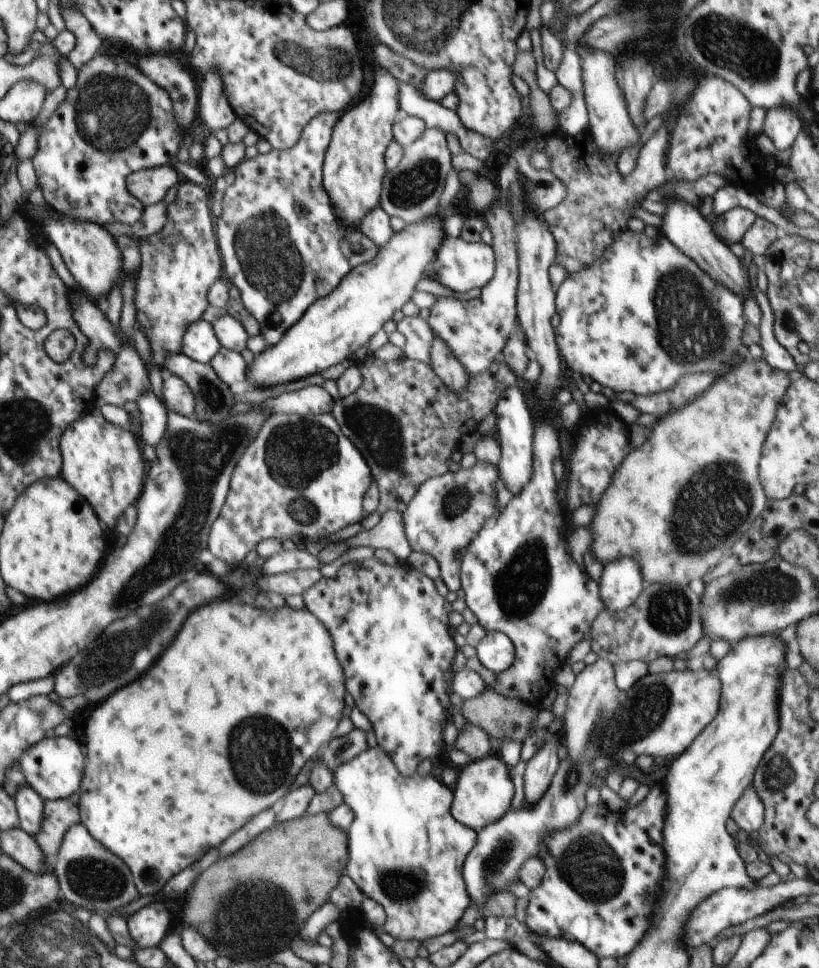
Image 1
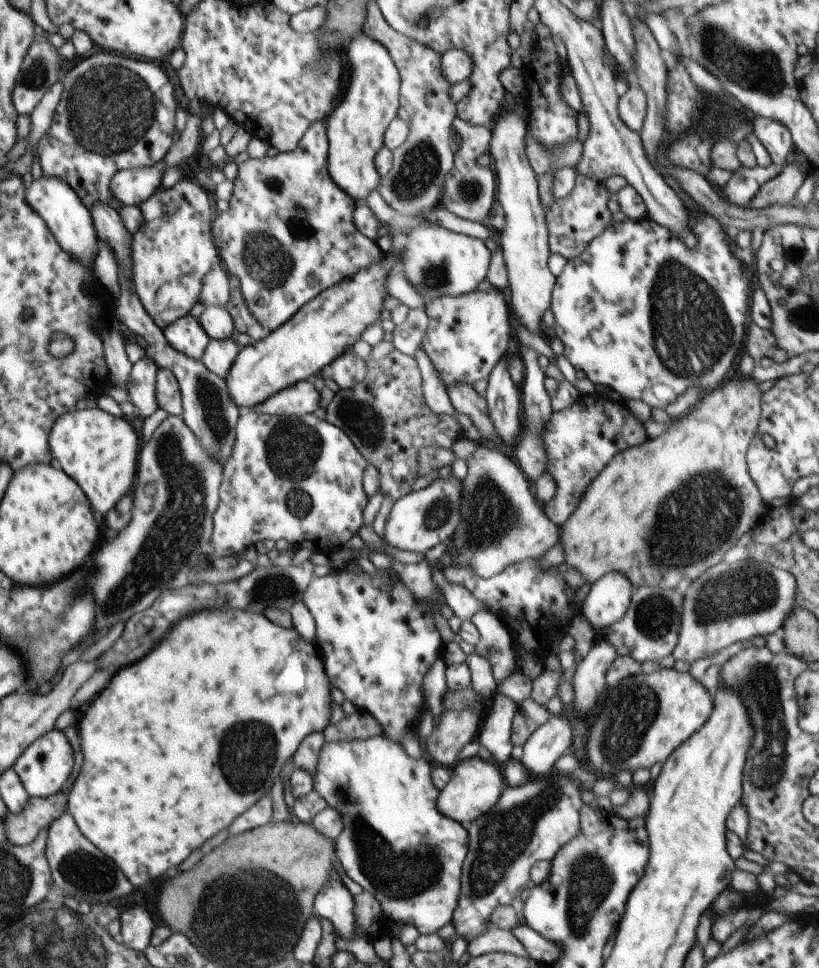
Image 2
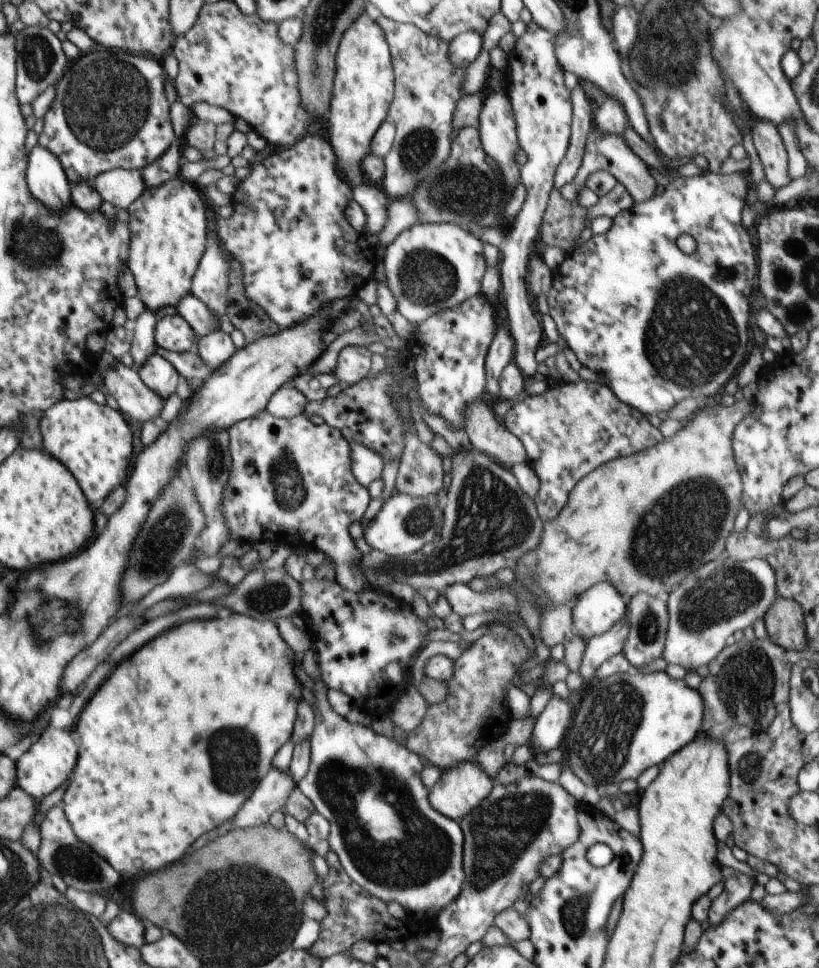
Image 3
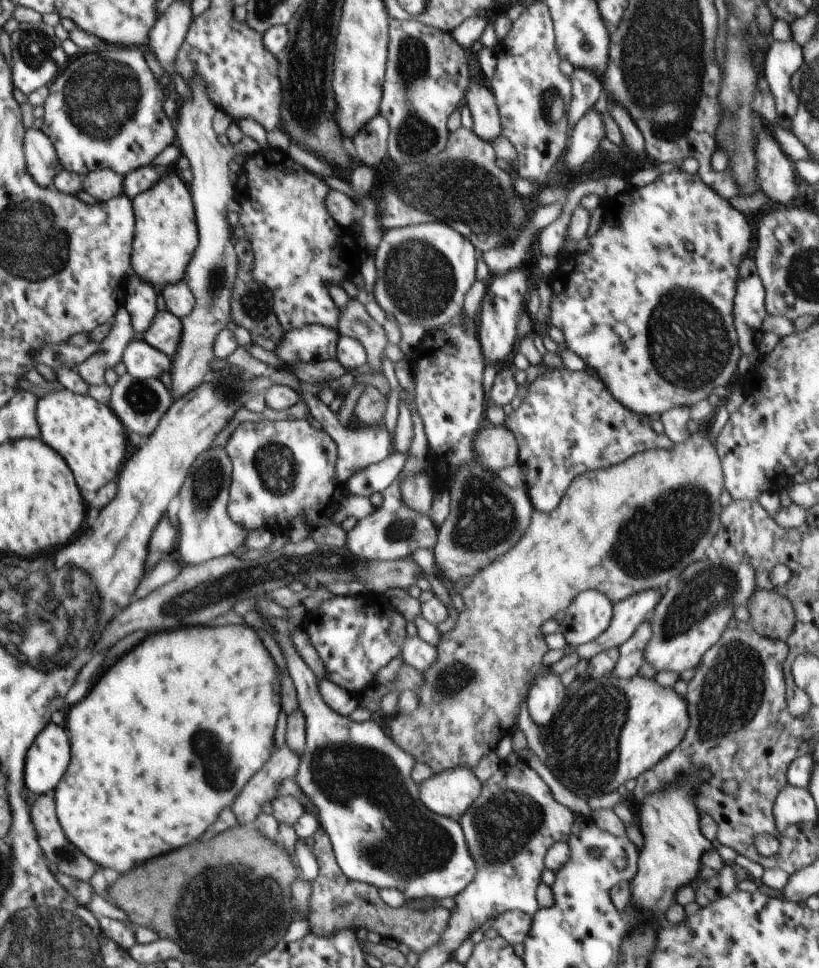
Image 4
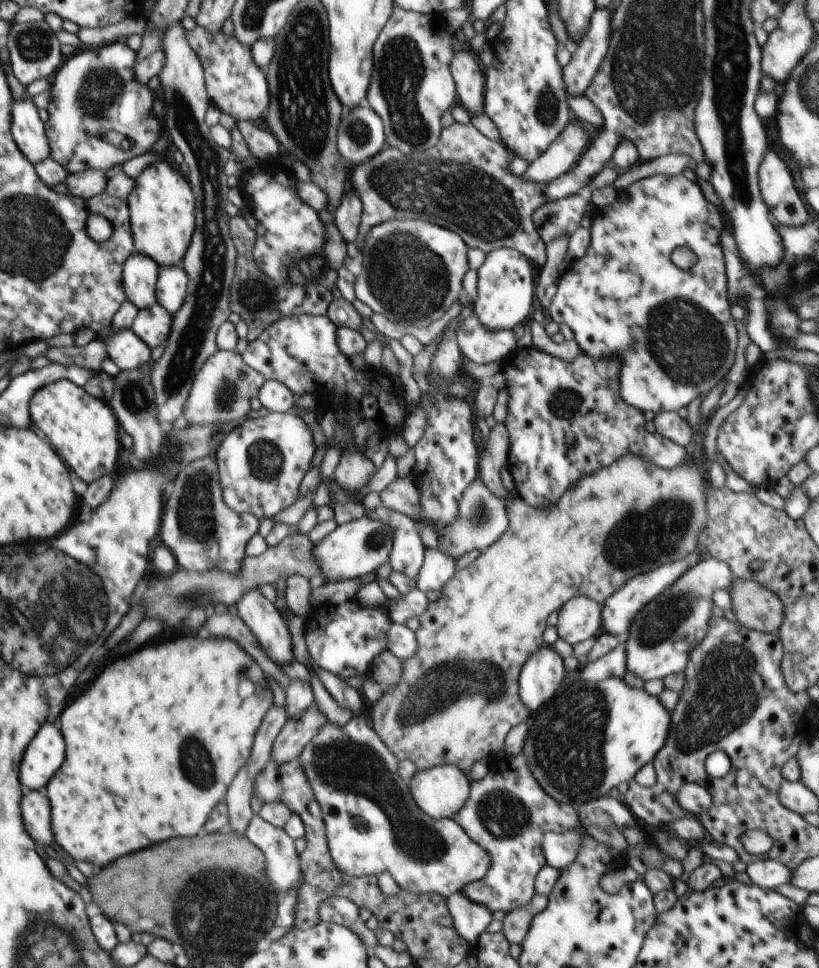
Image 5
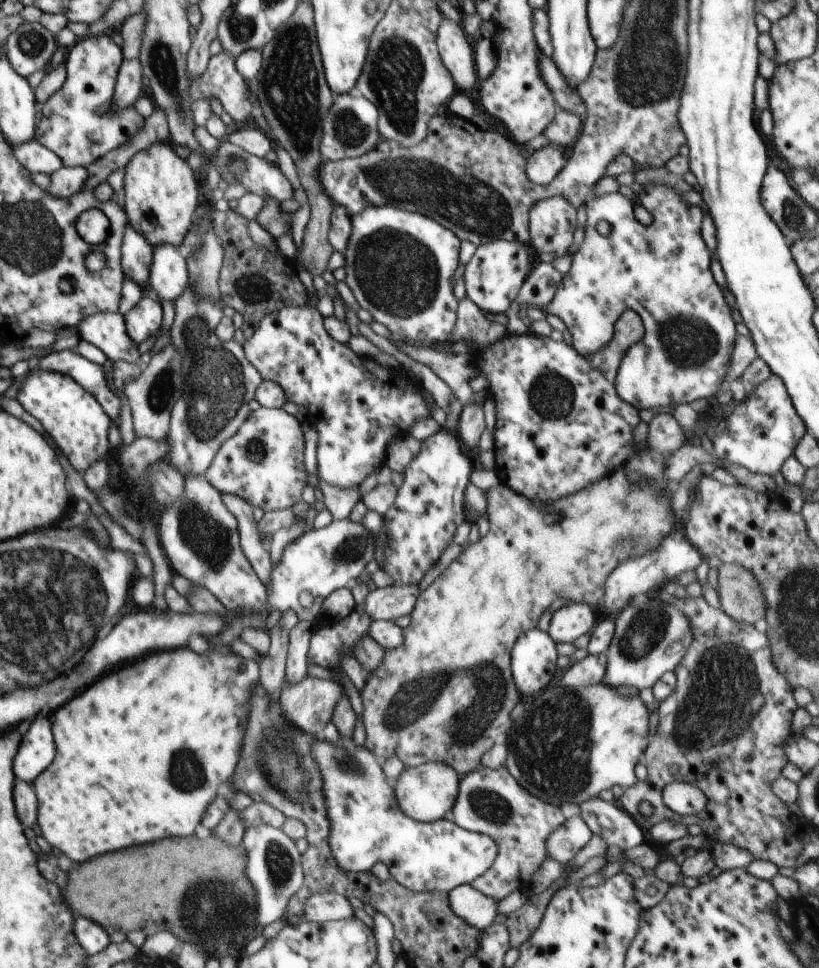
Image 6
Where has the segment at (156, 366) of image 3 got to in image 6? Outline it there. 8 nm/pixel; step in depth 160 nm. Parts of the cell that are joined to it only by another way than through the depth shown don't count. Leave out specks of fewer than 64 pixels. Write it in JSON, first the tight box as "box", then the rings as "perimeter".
{"box":[74,313,140,363],"perimeter":[[[98,313],[79,323],[74,329],[81,339],[102,350],[107,363],[125,360],[140,362],[138,345],[128,336],[125,318],[119,313]]]}

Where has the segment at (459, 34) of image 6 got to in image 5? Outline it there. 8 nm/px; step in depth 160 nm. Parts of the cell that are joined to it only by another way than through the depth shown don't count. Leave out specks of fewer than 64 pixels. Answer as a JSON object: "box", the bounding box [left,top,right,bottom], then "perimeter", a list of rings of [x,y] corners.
{"box":[450,51,485,116],"perimeter":[[[472,51],[456,52],[450,70],[455,80],[457,100],[472,116],[484,114],[485,75]]]}

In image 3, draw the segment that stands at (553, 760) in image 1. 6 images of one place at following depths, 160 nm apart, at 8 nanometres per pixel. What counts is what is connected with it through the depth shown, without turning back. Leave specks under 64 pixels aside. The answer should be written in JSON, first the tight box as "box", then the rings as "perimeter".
{"box":[530,694,571,754],"perimeter":[[[553,694],[546,708],[537,716],[530,742],[533,750],[546,754],[558,748],[564,742],[571,722],[571,704]]]}

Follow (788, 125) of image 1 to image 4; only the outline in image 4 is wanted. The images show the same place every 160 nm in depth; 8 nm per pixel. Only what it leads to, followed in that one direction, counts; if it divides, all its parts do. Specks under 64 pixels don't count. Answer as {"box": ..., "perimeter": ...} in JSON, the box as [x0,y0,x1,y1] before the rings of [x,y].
{"box":[755,134,797,206],"perimeter":[[[762,134],[755,146],[756,183],[769,198],[770,206],[793,204],[797,196],[796,174],[788,155],[770,134]]]}

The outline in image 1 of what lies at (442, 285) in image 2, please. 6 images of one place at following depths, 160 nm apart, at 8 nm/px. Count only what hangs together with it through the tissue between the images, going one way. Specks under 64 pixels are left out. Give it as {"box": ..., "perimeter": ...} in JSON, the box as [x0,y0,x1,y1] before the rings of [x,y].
{"box":[425,236,495,292],"perimeter":[[[446,236],[443,245],[438,249],[435,261],[425,274],[454,292],[468,292],[468,290],[486,286],[492,280],[494,273],[495,254],[491,245],[484,241],[468,243],[460,236]]]}

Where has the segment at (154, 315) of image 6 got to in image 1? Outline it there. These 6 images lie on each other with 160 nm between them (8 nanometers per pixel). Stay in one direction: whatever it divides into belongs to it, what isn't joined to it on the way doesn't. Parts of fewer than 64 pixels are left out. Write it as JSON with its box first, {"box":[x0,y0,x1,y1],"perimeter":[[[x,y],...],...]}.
{"box":[181,319,221,363],"perimeter":[[[200,319],[186,329],[181,352],[192,360],[209,363],[221,348],[213,324]]]}

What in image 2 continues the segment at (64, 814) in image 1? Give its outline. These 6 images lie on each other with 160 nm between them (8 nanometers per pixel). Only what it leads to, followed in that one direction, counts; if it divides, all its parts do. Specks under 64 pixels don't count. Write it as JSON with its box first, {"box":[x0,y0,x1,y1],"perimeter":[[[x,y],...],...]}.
{"box":[3,793,68,846],"perimeter":[[[67,793],[52,797],[32,797],[20,814],[8,813],[3,820],[8,840],[15,845],[28,846],[40,838],[40,832],[48,830],[56,820],[68,812]]]}

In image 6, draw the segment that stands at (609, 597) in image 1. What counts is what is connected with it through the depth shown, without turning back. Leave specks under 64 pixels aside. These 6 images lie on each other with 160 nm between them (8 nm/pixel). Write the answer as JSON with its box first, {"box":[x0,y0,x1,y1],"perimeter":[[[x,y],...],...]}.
{"box":[548,602,597,643],"perimeter":[[[571,602],[551,614],[548,634],[555,643],[571,642],[588,634],[597,624],[589,604]]]}

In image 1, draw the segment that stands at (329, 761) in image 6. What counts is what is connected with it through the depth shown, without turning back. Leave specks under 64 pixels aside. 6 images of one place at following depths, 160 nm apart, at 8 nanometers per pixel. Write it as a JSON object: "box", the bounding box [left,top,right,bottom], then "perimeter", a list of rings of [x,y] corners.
{"box":[333,746,477,944],"perimeter":[[[379,746],[374,748],[370,747],[366,752],[359,754],[356,758],[350,759],[346,764],[339,766],[333,773],[333,784],[340,789],[340,792],[343,794],[343,802],[352,808],[355,814],[350,828],[346,831],[349,840],[349,859],[345,868],[345,874],[354,881],[354,884],[366,894],[366,896],[382,904],[386,913],[386,921],[381,929],[395,939],[418,941],[420,944],[422,944],[424,940],[428,940],[428,938],[434,938],[434,936],[439,937],[446,934],[446,932],[454,931],[454,927],[462,918],[464,910],[468,908],[471,901],[464,882],[463,864],[468,853],[476,844],[477,832],[472,830],[469,826],[458,822],[452,816],[452,789],[448,788],[441,781],[435,780],[432,774],[428,776],[419,776],[417,773],[414,773],[412,776],[405,777],[403,774],[400,774],[400,771],[387,755],[387,752],[384,752]]]}

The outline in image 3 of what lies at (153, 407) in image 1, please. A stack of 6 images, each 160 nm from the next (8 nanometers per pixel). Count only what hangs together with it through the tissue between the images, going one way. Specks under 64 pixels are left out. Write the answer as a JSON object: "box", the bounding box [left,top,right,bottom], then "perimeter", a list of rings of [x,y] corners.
{"box":[129,310,158,372],"perimeter":[[[148,310],[135,320],[136,324],[134,324],[133,330],[135,335],[129,351],[133,356],[136,372],[156,352],[158,346],[155,343],[155,326],[157,321],[154,314]]]}

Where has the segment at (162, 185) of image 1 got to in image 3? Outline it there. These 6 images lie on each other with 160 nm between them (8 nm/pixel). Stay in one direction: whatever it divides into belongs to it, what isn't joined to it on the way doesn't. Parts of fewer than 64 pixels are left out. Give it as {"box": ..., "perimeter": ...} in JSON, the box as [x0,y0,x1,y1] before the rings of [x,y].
{"box":[88,169,147,210],"perimeter":[[[112,169],[88,181],[106,202],[118,210],[127,209],[147,188],[139,169]]]}

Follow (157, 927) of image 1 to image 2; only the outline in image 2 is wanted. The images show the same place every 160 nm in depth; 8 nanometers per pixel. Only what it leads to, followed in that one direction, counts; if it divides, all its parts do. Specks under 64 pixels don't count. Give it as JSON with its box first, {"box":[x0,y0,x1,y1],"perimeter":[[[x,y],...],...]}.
{"box":[119,906,156,952],"perimeter":[[[144,906],[126,910],[119,918],[122,942],[135,951],[144,952],[150,945],[152,931],[156,927],[150,912]]]}

